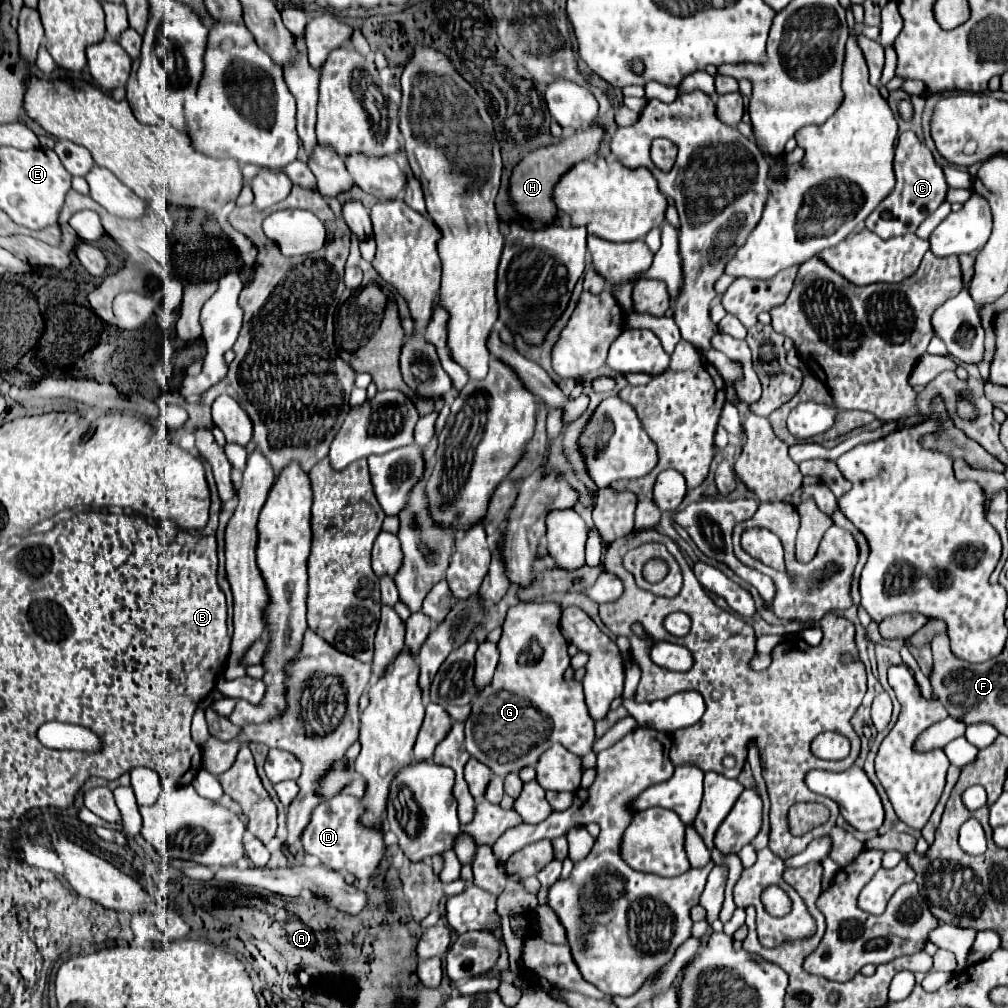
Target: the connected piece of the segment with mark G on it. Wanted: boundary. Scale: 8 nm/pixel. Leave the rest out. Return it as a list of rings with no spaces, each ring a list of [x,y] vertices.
[[[519,602],[507,612],[505,624],[503,624],[503,636],[499,640],[499,664],[495,670],[495,676],[489,686],[481,690],[481,694],[475,698],[471,706],[471,714],[467,718],[467,738],[465,748],[467,752],[479,760],[481,764],[489,766],[493,774],[505,778],[511,772],[519,772],[525,766],[535,766],[539,756],[551,748],[553,744],[565,746],[569,752],[581,756],[585,768],[595,768],[595,754],[593,754],[593,742],[595,742],[595,722],[589,718],[589,712],[585,710],[585,698],[583,698],[583,684],[565,684],[565,670],[569,668],[583,668],[587,664],[587,652],[577,652],[573,658],[567,654],[567,640],[563,638],[559,630],[559,618],[561,610],[555,602],[545,604],[523,604]]]

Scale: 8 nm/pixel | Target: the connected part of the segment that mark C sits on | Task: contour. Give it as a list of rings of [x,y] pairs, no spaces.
[[[903,132],[899,136],[893,166],[897,176],[897,184],[893,192],[865,220],[865,226],[883,240],[903,236],[907,232],[915,232],[919,224],[943,204],[947,188],[949,188],[941,166],[937,166],[937,162],[933,160],[931,150],[913,132]]]

